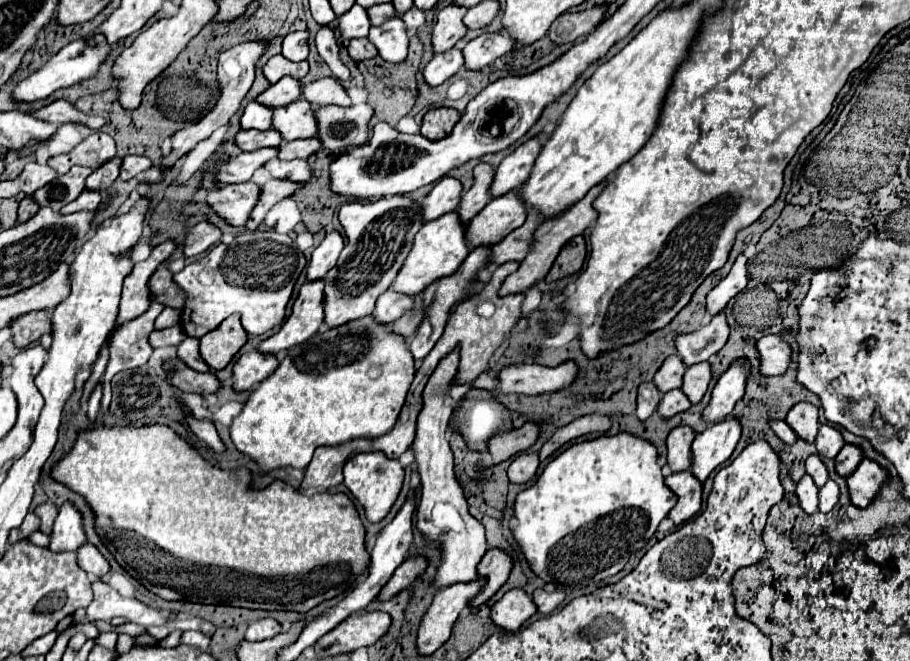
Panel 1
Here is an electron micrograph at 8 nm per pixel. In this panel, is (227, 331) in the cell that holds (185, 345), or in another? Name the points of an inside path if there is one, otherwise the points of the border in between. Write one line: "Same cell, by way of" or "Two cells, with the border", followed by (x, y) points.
Two cells, with the border (199, 339), (200, 356), (202, 356), (202, 360), (210, 367), (211, 371)

